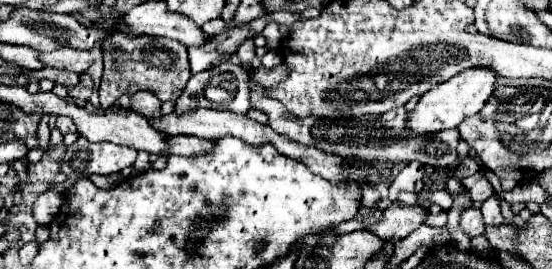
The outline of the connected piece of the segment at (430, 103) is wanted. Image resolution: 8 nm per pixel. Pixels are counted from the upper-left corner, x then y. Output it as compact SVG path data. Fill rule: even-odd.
M467 69L455 77L451 77L445 83L439 83L431 87L415 105L413 111L407 113L405 127L411 135L427 135L427 133L437 133L445 129L455 129L465 117L481 111L485 101L493 93L493 83L495 83L495 73L489 73L489 69Z

